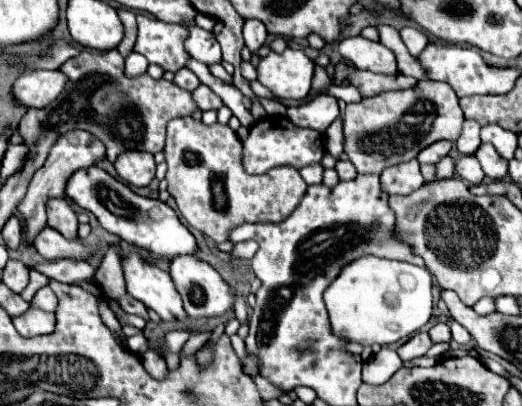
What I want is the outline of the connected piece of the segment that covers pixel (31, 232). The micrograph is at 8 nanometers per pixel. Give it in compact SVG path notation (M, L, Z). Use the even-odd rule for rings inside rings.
M84 130L66 132L54 142L54 146L50 148L46 164L40 170L36 170L36 174L34 174L30 186L28 186L26 196L22 198L22 202L16 208L20 212L20 216L22 216L22 220L26 222L26 228L24 228L24 234L26 234L24 244L26 246L34 246L34 238L46 226L46 200L48 198L62 198L66 182L68 182L68 176L72 172L76 172L78 168L86 168L86 166L96 164L100 158L104 158L104 154L106 154L104 144L100 140L96 140L92 134L84 132Z

